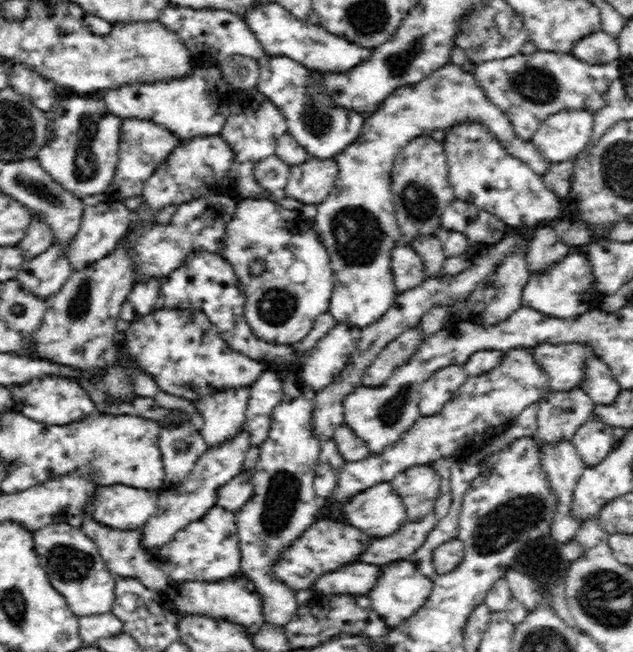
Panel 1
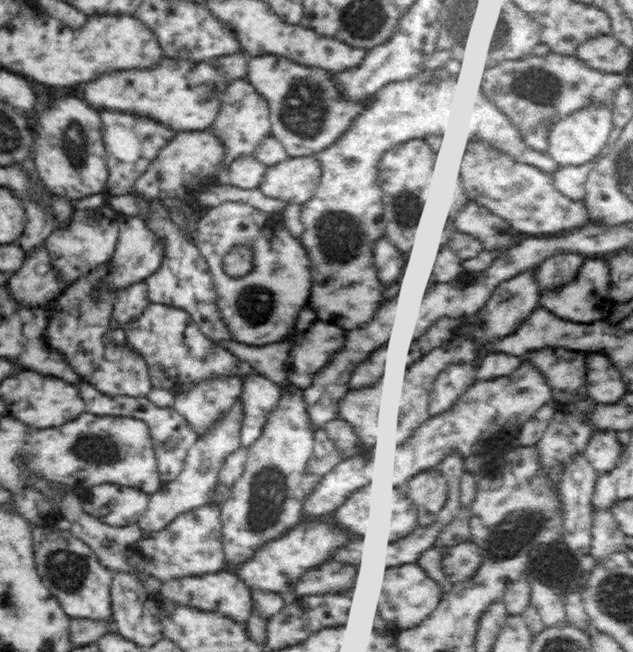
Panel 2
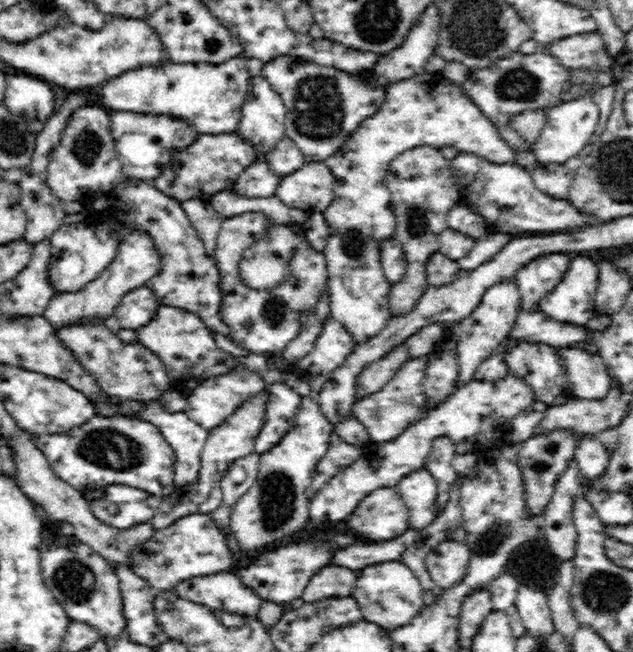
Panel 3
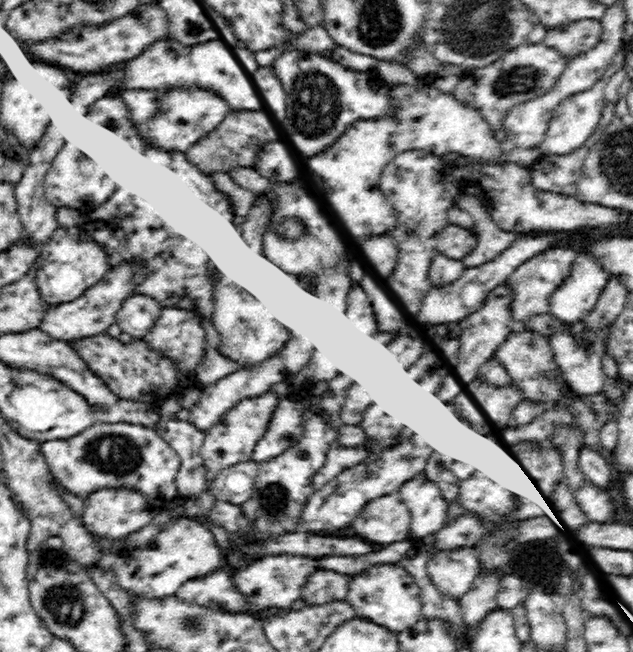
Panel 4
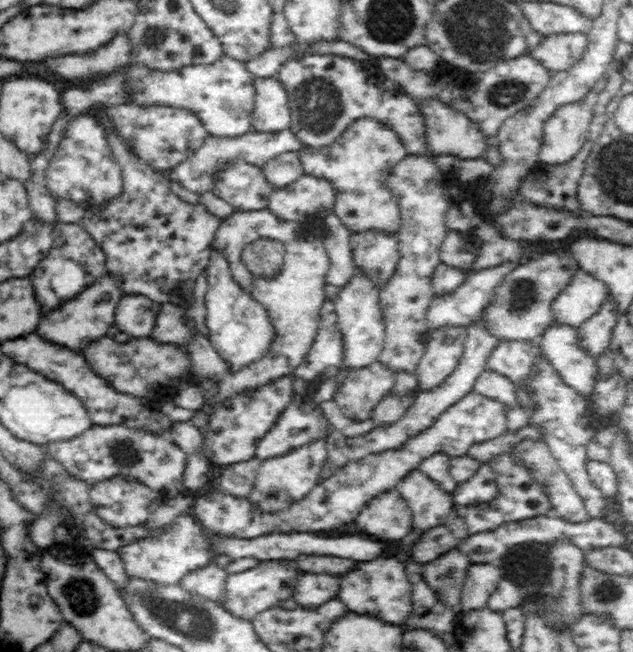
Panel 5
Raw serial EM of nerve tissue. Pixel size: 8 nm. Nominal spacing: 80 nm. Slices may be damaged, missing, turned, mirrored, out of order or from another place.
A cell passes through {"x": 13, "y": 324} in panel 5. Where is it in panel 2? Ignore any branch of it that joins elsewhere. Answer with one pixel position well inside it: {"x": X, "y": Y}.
{"x": 36, "y": 284}

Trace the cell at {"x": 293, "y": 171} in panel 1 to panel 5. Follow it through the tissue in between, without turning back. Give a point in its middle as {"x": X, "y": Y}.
{"x": 297, "y": 203}

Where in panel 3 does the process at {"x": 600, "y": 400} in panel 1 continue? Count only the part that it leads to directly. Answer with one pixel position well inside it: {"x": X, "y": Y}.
{"x": 589, "y": 376}

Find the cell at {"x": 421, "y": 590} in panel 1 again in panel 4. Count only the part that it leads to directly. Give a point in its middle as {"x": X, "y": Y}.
{"x": 385, "y": 595}

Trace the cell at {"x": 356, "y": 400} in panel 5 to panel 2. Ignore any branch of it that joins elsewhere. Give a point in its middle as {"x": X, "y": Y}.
{"x": 374, "y": 369}

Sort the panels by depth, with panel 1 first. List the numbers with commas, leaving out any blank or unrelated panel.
1, 2, 3, 4, 5

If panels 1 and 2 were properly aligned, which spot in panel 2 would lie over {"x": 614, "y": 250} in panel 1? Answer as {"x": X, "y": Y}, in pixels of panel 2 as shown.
{"x": 631, "y": 254}

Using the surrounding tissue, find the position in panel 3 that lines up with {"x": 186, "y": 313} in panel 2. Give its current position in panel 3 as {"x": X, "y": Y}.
{"x": 200, "y": 316}

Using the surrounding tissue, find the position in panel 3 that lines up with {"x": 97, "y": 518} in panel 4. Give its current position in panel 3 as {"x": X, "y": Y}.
{"x": 104, "y": 509}

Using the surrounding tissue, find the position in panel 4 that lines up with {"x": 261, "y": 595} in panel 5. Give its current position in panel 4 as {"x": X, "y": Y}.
{"x": 263, "y": 596}

